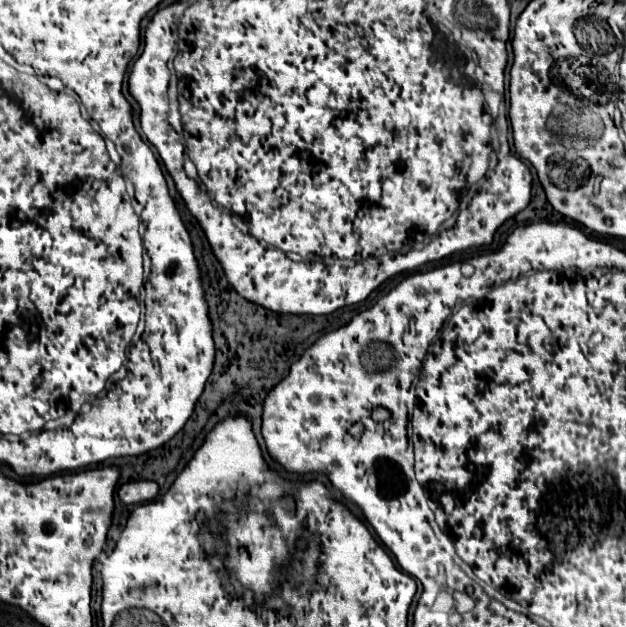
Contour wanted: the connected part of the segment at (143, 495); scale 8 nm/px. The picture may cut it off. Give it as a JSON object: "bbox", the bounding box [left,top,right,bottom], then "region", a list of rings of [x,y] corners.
{"bbox":[118,480,160,504],"region":[[[138,480],[138,482],[128,482],[122,484],[118,490],[118,496],[124,504],[140,504],[154,500],[160,492],[160,486],[152,480]]]}

